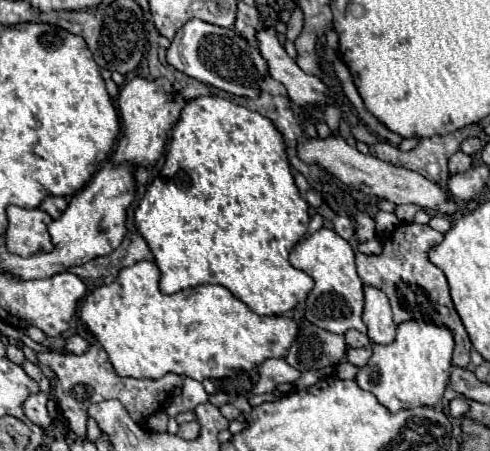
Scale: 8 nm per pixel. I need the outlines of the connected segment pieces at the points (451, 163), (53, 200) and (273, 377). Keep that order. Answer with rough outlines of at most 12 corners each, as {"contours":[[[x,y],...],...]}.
{"contours":[[[462,150],[448,160],[450,174],[466,172],[472,158]],[[48,196],[40,210],[54,220],[62,216],[68,202],[64,198]],[[286,360],[260,364],[253,393],[274,392],[278,384],[294,384],[300,372]]]}

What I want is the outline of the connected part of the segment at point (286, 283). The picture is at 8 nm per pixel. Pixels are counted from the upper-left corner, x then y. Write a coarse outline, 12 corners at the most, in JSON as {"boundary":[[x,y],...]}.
{"boundary":[[186,102],[136,208],[160,290],[226,286],[260,316],[314,280],[284,138]]}

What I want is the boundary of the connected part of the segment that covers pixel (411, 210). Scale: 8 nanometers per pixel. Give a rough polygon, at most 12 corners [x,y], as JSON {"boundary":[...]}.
{"boundary":[[402,204],[396,208],[400,222],[412,222],[420,208],[414,204]]}

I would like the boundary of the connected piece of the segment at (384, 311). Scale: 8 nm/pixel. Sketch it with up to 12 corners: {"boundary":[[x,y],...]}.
{"boundary":[[364,286],[364,324],[374,344],[390,344],[396,324],[386,294]]}

